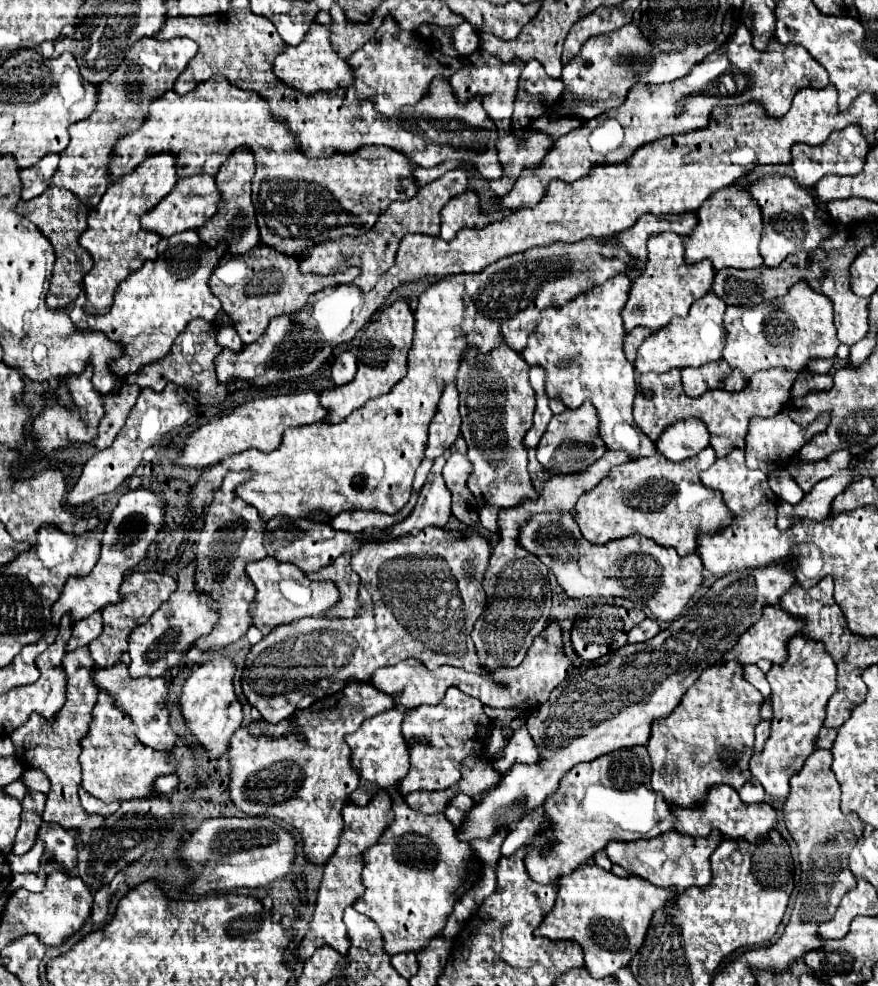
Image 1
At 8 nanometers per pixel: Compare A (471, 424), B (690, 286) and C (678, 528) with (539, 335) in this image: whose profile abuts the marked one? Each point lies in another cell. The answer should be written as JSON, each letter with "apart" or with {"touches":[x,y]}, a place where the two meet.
{"A":{"touches":[524,359]},"B":{"touches":[623,306]},"C":{"touches":[644,455]}}

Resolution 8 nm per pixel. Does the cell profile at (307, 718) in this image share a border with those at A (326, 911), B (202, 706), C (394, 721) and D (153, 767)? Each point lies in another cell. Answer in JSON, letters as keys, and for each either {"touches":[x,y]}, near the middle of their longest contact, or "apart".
{"A":{"touches":[341,831]},"B":{"touches":[232,735]},"C":{"touches":[351,748]},"D":"apart"}

